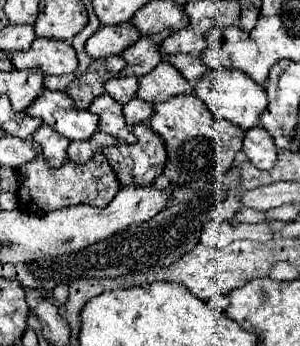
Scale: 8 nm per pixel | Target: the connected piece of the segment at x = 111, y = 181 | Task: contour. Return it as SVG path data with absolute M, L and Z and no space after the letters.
M97 152L93 160L87 164L75 164L75 162L65 162L59 168L47 166L43 155L23 165L17 170L21 184L19 184L19 208L27 214L47 214L59 208L67 206L77 206L77 204L91 204L91 206L107 206L115 194L119 192L119 180L113 168L109 166L107 158L103 152Z

